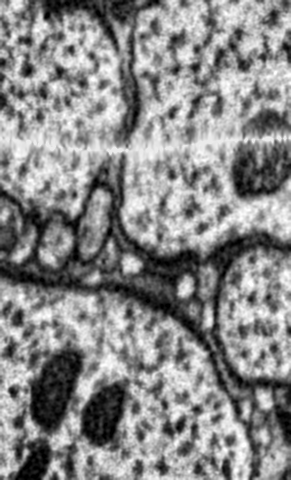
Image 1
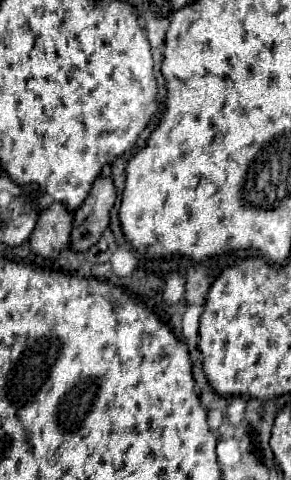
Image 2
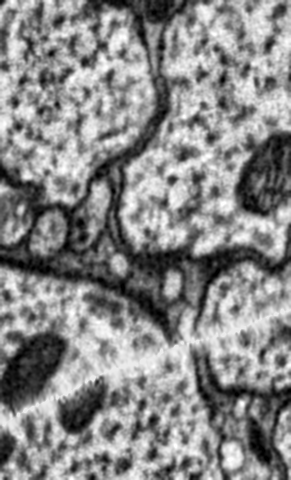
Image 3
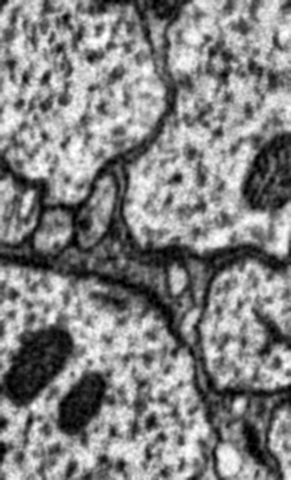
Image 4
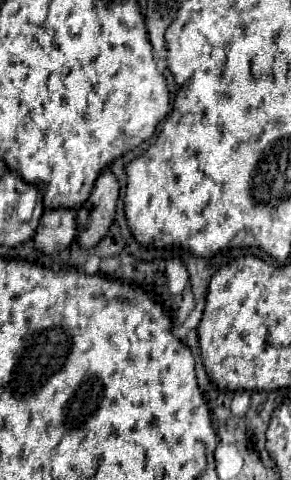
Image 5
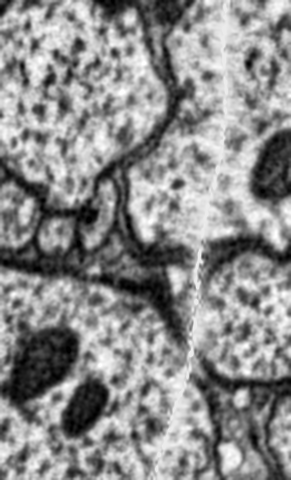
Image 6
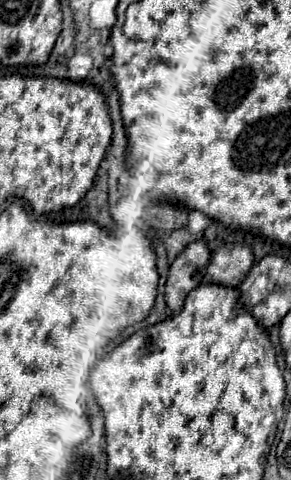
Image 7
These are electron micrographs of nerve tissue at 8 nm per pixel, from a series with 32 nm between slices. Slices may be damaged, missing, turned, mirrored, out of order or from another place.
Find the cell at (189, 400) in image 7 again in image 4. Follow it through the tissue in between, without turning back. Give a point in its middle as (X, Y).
(69, 84)

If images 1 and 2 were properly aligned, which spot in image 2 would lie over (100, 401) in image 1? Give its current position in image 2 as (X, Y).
(73, 393)

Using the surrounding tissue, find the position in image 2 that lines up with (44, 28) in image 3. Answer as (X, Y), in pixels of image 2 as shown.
(48, 26)

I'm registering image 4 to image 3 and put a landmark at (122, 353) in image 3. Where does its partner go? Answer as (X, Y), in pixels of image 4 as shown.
(125, 349)

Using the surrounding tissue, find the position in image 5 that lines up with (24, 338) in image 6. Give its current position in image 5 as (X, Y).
(25, 333)

